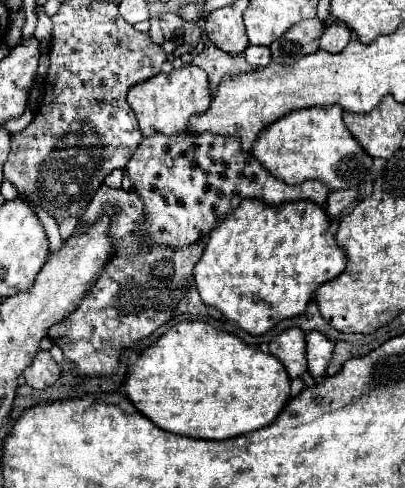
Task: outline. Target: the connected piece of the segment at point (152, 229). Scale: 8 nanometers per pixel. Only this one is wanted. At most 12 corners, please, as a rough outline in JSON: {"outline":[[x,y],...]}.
{"outline":[[155,133],[125,167],[149,245],[185,247],[243,199],[323,205],[239,137]]}

